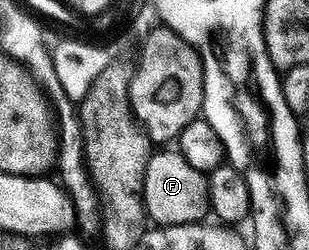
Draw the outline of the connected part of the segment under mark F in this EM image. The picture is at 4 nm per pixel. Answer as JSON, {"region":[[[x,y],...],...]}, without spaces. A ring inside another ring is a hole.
{"region":[[[160,148],[152,154],[146,165],[143,190],[147,217],[157,227],[191,226],[199,223],[205,213],[209,213],[208,174],[186,164],[186,160],[176,148]],[[172,149],[172,150],[168,150]]]}

